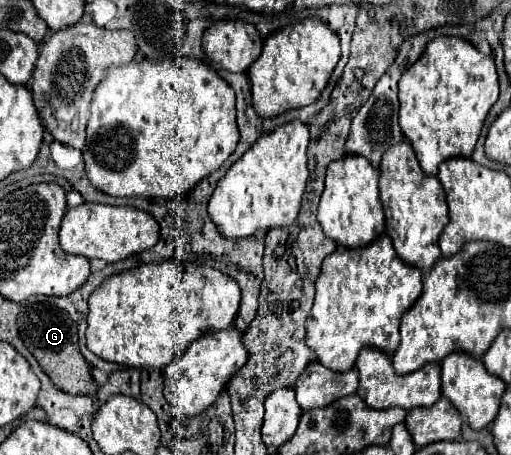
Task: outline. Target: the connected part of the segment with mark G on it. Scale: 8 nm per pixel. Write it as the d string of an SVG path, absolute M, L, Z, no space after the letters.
M31 303L19 315L19 333L31 349L33 357L41 365L41 369L51 377L57 389L77 395L93 397L97 393L97 383L91 375L91 365L79 351L79 337L77 337L77 323L69 317L67 311L51 305L51 303Z

